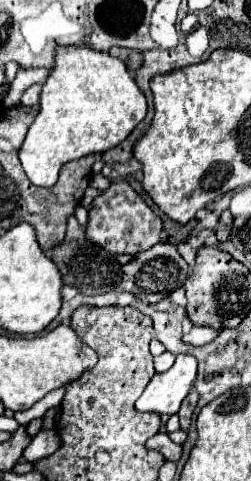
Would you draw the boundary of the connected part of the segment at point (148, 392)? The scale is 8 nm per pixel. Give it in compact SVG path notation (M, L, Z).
M176 355L174 365L166 373L156 373L136 401L138 411L154 411L174 415L182 399L188 395L196 379L196 357Z

